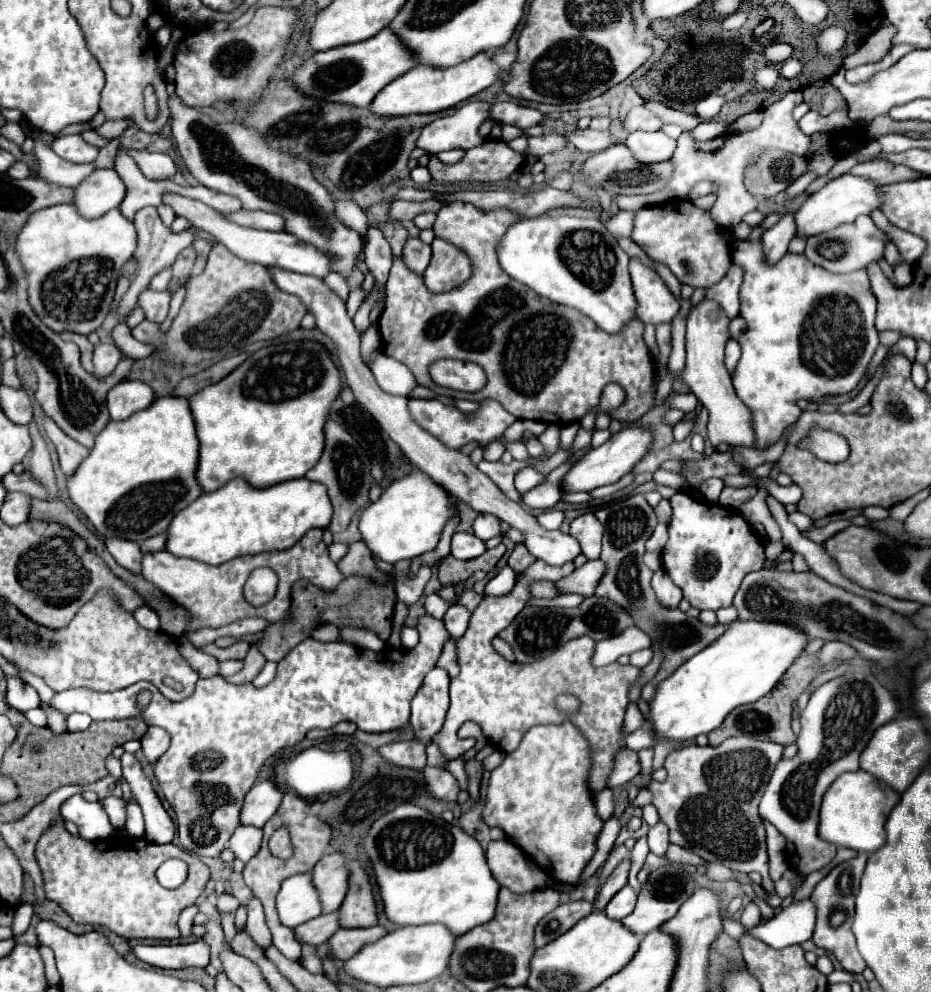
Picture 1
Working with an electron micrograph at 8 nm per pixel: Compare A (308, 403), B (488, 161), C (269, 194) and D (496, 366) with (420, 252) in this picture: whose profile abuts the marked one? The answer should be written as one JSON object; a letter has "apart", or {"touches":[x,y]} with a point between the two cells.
{"A":"apart","B":"apart","C":"apart","D":{"touches":[409,267]}}

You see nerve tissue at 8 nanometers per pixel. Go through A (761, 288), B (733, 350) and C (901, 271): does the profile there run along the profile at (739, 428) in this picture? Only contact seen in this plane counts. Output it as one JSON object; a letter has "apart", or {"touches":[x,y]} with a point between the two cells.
{"A":{"touches":[747,408]},"B":{"touches":[724,357]},"C":"apart"}

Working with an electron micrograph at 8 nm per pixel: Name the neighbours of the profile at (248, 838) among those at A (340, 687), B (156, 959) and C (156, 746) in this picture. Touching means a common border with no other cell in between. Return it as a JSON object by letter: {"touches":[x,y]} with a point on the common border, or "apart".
{"A":{"touches":[233,834]},"B":"apart","C":"apart"}

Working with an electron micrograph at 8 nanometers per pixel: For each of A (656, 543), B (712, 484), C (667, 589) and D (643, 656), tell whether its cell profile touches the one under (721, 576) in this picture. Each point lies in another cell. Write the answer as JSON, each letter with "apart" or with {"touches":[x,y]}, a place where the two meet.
{"A":{"touches":[667,538]},"B":{"touches":[709,502]},"C":{"touches":[673,582]},"D":"apart"}

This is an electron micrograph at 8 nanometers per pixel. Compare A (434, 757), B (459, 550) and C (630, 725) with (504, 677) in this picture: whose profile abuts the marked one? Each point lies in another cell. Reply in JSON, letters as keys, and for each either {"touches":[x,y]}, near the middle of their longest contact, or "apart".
{"A":{"touches":[440,750]},"B":"apart","C":{"touches":[623,719]}}

